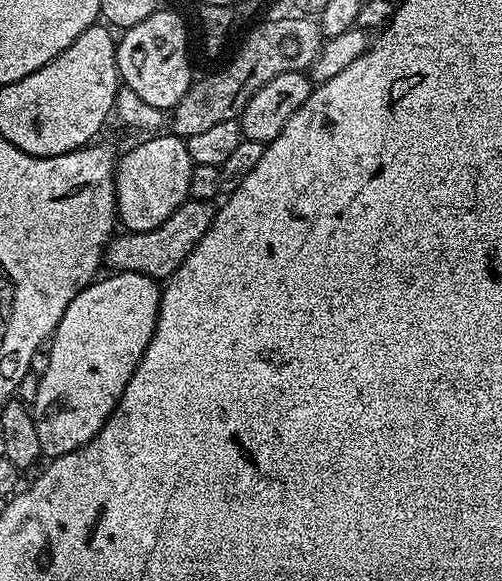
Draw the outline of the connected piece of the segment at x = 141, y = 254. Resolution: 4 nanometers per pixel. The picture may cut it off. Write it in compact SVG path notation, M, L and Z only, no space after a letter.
M189 197L182 205L178 205L178 209L174 209L174 213L170 213L170 217L166 217L166 221L162 221L162 225L158 225L158 229L117 234L104 252L104 263L112 266L113 272L142 273L157 281L167 281L178 265L186 261L194 245L206 237L216 219L217 208L212 206L209 200Z

